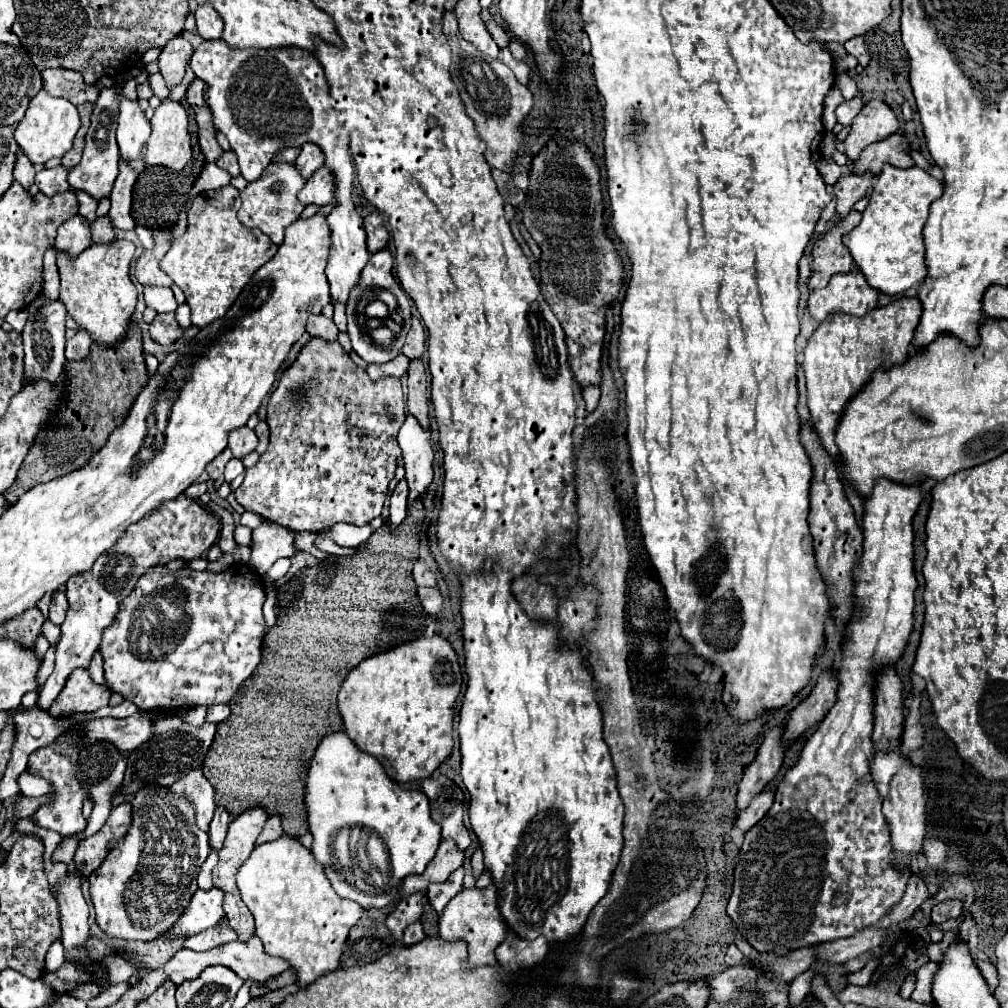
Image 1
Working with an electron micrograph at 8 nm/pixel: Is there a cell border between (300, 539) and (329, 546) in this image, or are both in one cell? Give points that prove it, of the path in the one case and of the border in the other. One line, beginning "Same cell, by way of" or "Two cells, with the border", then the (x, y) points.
Two cells, with the border (319, 535), (315, 540), (315, 546), (319, 549), (319, 551), (327, 553), (328, 556)

